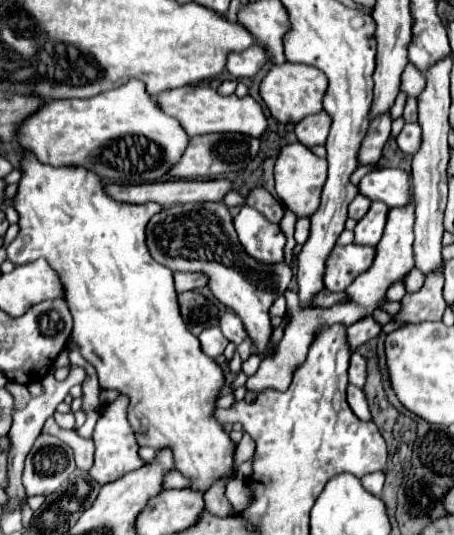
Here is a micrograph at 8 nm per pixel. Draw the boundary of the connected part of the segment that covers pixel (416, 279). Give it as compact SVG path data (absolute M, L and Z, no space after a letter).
M412 270L412 272L406 276L406 292L408 292L408 294L418 292L418 290L422 288L422 284L424 284L424 274L422 274L422 272Z

